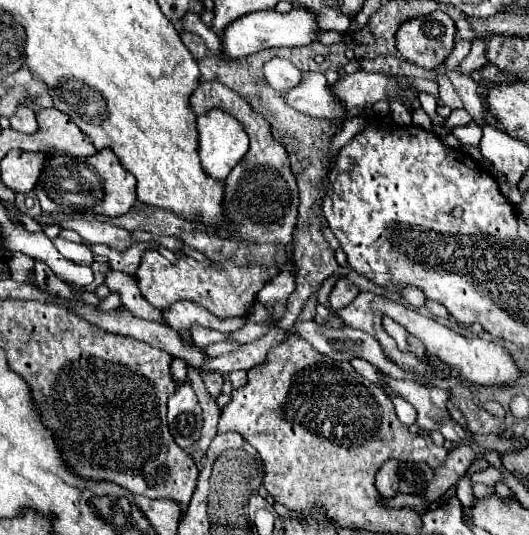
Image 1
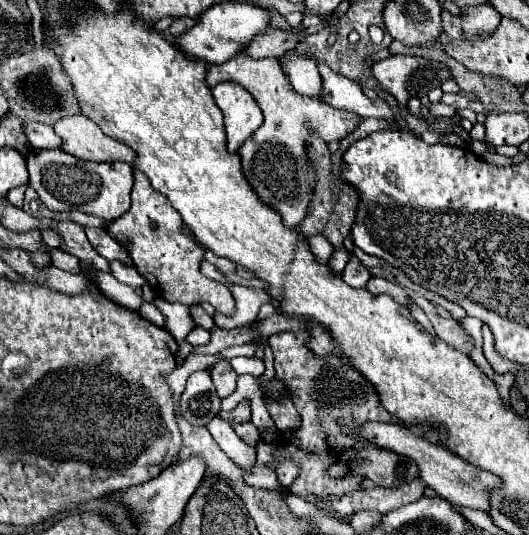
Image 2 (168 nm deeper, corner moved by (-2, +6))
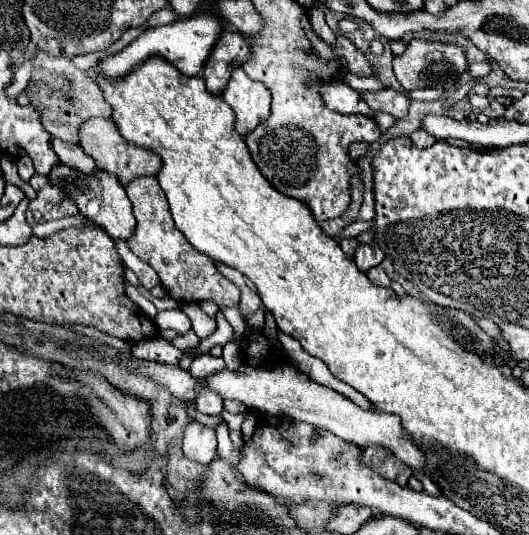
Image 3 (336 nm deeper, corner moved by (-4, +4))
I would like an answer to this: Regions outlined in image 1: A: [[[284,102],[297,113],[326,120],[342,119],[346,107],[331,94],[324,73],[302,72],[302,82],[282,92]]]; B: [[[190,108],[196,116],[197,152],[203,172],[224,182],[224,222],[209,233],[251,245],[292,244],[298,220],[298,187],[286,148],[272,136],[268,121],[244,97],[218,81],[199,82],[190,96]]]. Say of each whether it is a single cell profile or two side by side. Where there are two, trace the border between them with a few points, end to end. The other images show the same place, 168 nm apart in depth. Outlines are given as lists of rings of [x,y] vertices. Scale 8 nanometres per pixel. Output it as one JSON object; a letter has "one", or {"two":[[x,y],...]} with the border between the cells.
{"A":"one","B":{"two":[[196,117],[213,109],[225,111],[241,124],[249,141],[246,152],[224,181]]}}

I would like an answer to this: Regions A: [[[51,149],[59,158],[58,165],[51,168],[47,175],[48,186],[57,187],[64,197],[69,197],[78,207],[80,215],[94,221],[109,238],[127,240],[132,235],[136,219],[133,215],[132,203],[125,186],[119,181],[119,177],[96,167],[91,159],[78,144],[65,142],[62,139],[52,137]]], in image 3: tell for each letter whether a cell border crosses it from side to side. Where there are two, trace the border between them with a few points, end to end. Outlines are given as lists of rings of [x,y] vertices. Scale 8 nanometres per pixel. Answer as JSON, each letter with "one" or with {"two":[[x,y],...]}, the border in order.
{"A":{"two":[[60,163],[69,164],[86,173],[100,170]]}}

